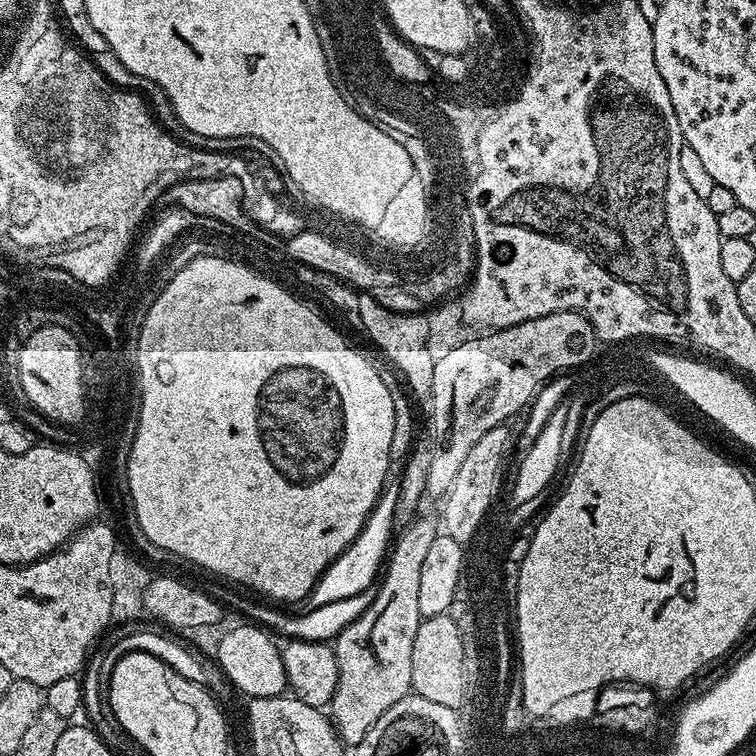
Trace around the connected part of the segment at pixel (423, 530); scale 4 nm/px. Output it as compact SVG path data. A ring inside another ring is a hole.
M422 518L414 519L403 529L391 545L380 588L378 584L375 589L374 602L335 637L338 686L332 695L330 719L345 745L362 742L370 726L374 726L394 702L412 692L410 654L414 654L414 634L418 634L422 619L418 610L418 581L422 575L422 561L437 535L435 522Z

